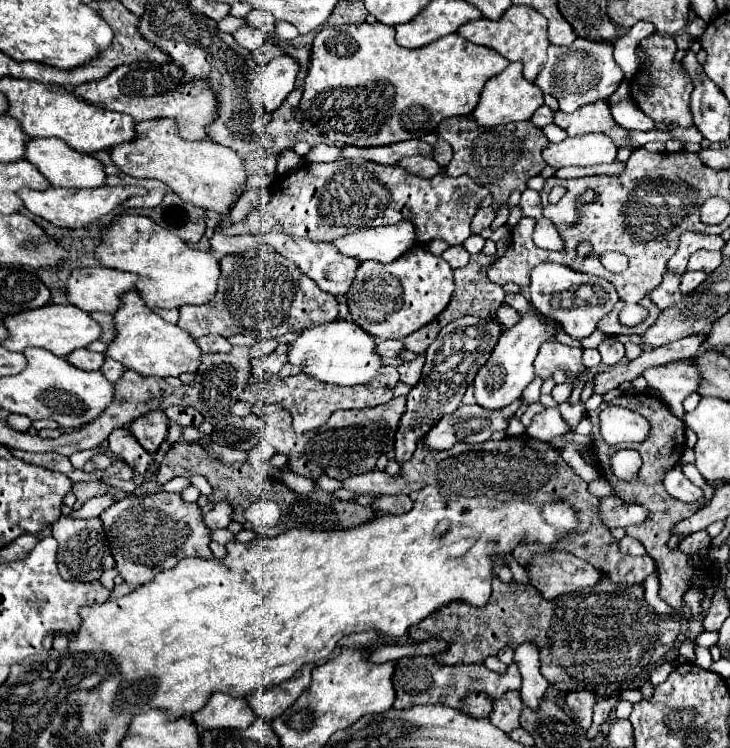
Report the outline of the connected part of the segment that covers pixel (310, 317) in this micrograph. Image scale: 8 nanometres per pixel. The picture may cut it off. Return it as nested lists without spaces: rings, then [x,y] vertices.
[[[251,248],[243,254],[223,256],[219,266],[219,288],[213,300],[203,306],[187,304],[179,308],[177,326],[193,338],[201,338],[205,334],[219,334],[225,338],[233,334],[247,334],[255,340],[271,340],[287,332],[299,332],[315,324],[337,320],[335,296],[323,292],[309,276],[303,276],[295,262],[277,252]]]

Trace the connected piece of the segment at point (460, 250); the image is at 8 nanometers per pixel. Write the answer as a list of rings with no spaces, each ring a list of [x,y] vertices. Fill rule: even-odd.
[[[449,246],[443,252],[443,258],[449,262],[451,268],[463,268],[469,262],[469,254],[463,246]]]

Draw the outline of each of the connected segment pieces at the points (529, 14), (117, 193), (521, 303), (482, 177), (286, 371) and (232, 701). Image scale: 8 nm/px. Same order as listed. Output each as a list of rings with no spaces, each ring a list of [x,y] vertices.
[[[511,6],[499,20],[487,20],[487,18],[471,20],[471,22],[463,24],[457,30],[457,34],[469,42],[497,50],[509,62],[521,62],[523,64],[523,76],[529,82],[533,82],[537,78],[539,70],[543,68],[543,64],[547,60],[547,46],[549,46],[547,20],[543,14],[539,14],[527,6]]]
[[[99,186],[99,188],[87,188],[87,190],[77,190],[77,188],[31,190],[31,188],[23,188],[17,192],[17,196],[23,200],[23,206],[31,214],[35,214],[35,216],[51,222],[53,226],[59,226],[59,228],[83,228],[83,226],[107,216],[111,210],[115,210],[127,198],[139,196],[139,194],[147,194],[147,190],[137,188],[137,186],[115,186],[115,188]]]
[[[520,293],[507,295],[504,299],[504,304],[514,308],[519,313],[525,313],[533,309],[532,304]]]
[[[453,116],[439,124],[439,138],[443,138],[453,148],[453,158],[445,168],[447,176],[471,176],[475,182],[489,188],[493,200],[489,206],[481,208],[471,222],[473,234],[479,234],[483,228],[491,226],[497,210],[509,200],[513,190],[523,192],[527,188],[527,180],[537,176],[545,164],[541,158],[541,150],[549,144],[539,128],[527,122],[511,122],[495,128],[481,128],[469,116]]]
[[[279,344],[269,356],[251,360],[251,368],[253,368],[253,376],[257,378],[269,376],[269,374],[273,374],[275,378],[285,378],[299,372],[299,368],[291,368],[287,364],[287,344]]]
[[[215,692],[205,704],[205,708],[195,712],[191,718],[203,730],[245,730],[257,720],[245,698],[233,698],[229,694],[219,692]]]

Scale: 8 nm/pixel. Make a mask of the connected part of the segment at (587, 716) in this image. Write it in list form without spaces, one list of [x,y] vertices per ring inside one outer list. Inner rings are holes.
[[[569,692],[567,694],[567,706],[573,710],[575,722],[581,724],[583,730],[589,730],[591,726],[591,714],[593,714],[595,696],[591,692]]]

